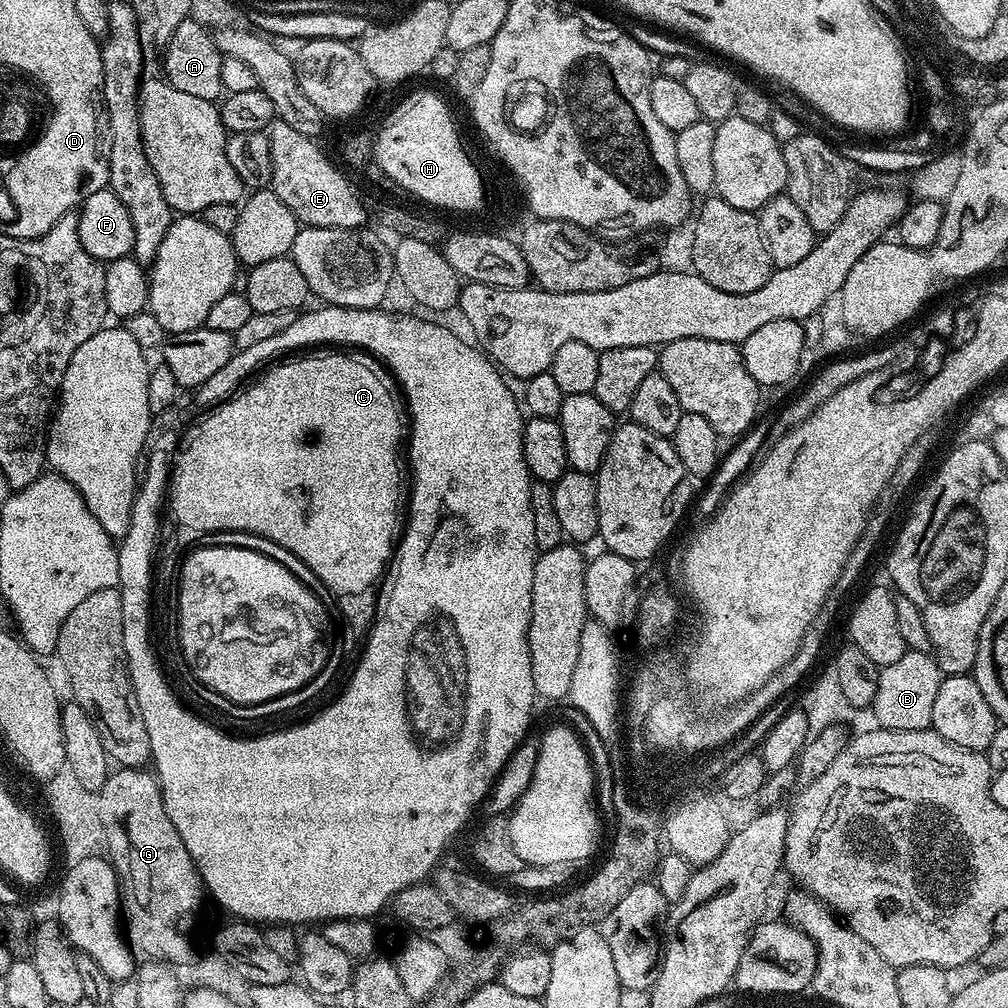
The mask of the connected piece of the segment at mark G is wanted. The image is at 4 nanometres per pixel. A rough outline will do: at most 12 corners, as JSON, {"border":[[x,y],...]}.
{"border":[[160,781],[99,790],[126,939],[190,964],[206,889]]}

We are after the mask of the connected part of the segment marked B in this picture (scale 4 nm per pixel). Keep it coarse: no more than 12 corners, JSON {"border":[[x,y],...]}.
{"border":[[906,650],[881,668],[871,715],[929,730],[942,679],[935,656]]}

